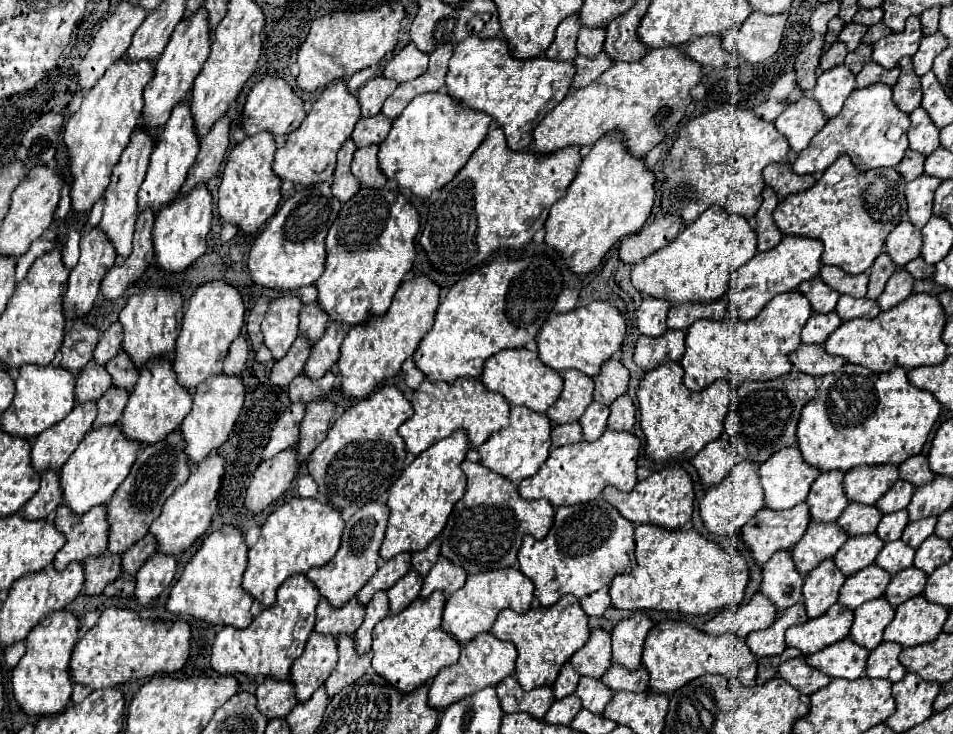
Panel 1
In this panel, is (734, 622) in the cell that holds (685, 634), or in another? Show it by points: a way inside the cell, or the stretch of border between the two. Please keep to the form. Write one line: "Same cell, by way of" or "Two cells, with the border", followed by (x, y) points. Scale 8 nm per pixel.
Two cells, with the border (699, 628), (703, 633), (707, 633), (707, 635), (719, 636), (733, 634), (735, 637), (745, 640)

